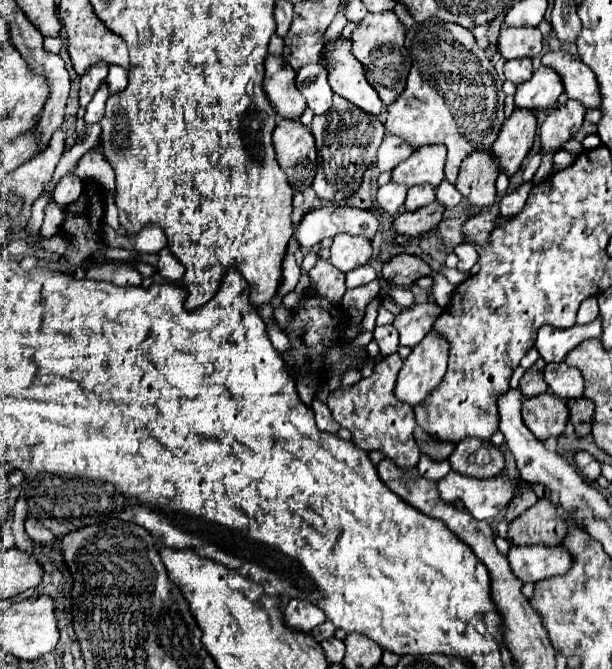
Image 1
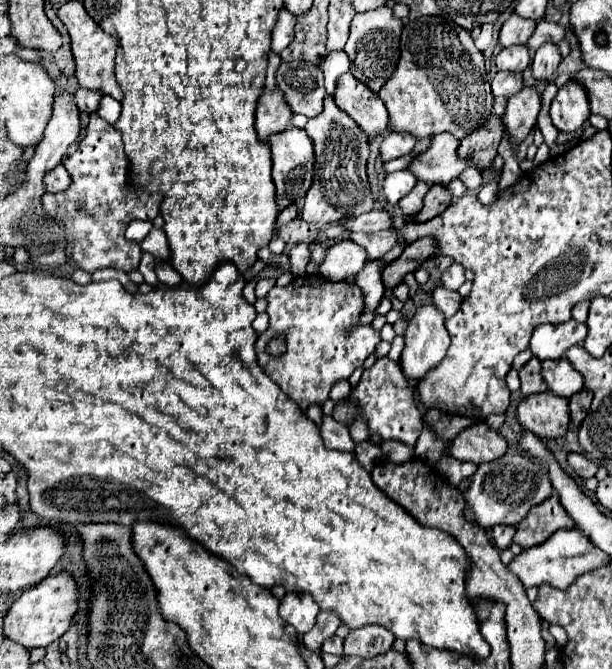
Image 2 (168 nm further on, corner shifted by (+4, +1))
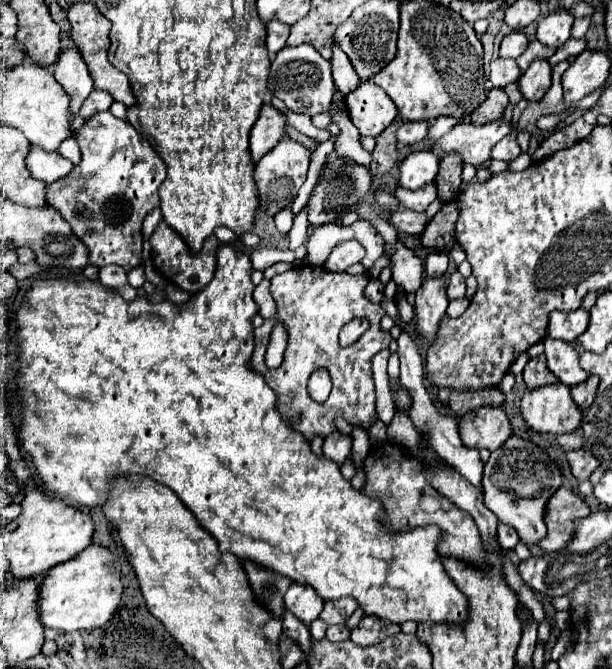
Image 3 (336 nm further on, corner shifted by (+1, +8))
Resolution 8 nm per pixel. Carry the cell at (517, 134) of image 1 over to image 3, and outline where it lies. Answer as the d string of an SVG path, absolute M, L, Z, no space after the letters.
M536 60L530 64L530 68L520 76L518 88L522 92L522 98L526 102L538 102L550 88L550 74L552 68L546 60Z

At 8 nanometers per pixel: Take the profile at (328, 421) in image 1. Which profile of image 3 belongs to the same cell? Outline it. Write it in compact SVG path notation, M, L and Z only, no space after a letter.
M332 432L332 436L324 438L324 456L332 458L338 464L346 460L346 456L350 454L350 448L352 448L352 438L346 434Z

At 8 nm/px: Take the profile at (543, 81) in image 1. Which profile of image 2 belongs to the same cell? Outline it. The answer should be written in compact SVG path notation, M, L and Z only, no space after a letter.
M543 43L537 51L535 51L535 57L533 57L533 77L537 81L551 81L555 77L555 71L557 71L557 65L561 61L561 53L559 53L559 47L557 43Z

